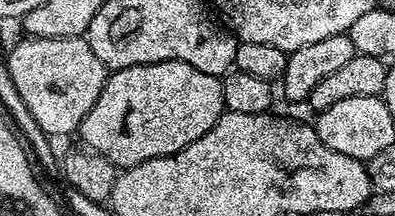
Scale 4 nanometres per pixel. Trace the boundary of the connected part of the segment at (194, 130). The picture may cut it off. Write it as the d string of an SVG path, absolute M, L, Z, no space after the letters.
M182 61L136 65L110 72L106 76L99 99L95 99L95 107L91 107L91 111L87 111L83 119L79 137L85 140L82 142L93 152L103 155L112 165L121 169L130 169L147 159L166 157L175 151L183 151L183 147L207 135L207 131L211 131L222 113L226 112L221 82L222 78L207 75L191 67L191 63Z

